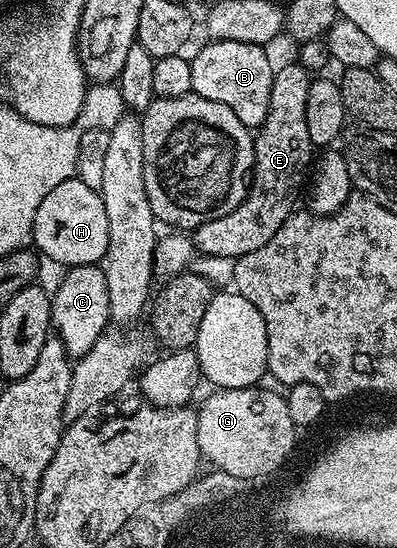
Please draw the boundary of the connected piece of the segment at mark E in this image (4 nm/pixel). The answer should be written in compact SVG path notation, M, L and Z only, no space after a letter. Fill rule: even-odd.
M298 63L276 70L271 83L271 103L267 107L267 119L256 130L253 142L253 176L249 193L231 211L219 219L211 219L192 230L196 252L216 257L242 257L267 243L275 231L294 212L293 200L301 180L306 180L305 168L310 168L315 157L315 146L307 129L307 101L311 73Z

